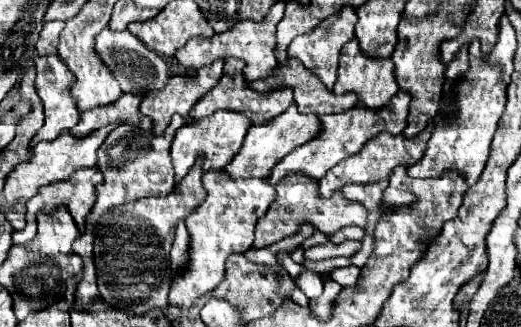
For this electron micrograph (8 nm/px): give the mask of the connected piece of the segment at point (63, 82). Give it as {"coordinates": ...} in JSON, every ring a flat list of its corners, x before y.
{"coordinates":[[37,56,35,58,35,68,37,68,37,94,43,102,43,108,45,108,45,124,43,128,33,136,31,140,31,146,35,146,37,142,41,140,53,140,57,138,63,130,67,128,73,128,77,122,79,122,79,110,75,108,75,102,73,98,69,96,69,88,73,84,73,74,69,72,69,68,59,60,59,56]]}

